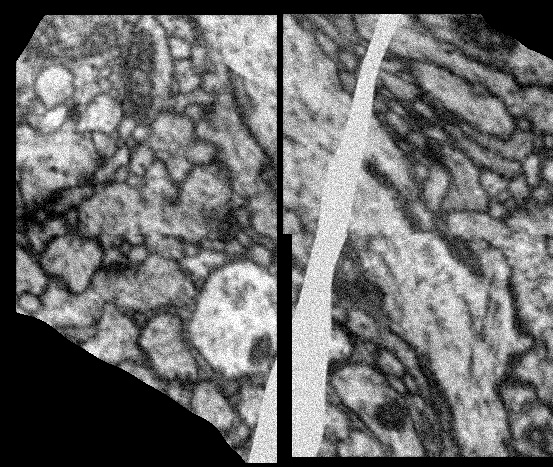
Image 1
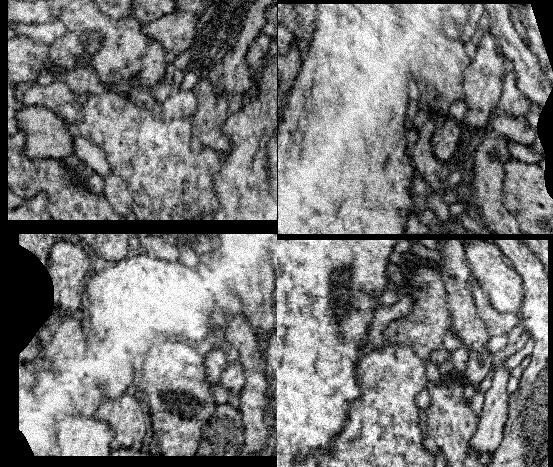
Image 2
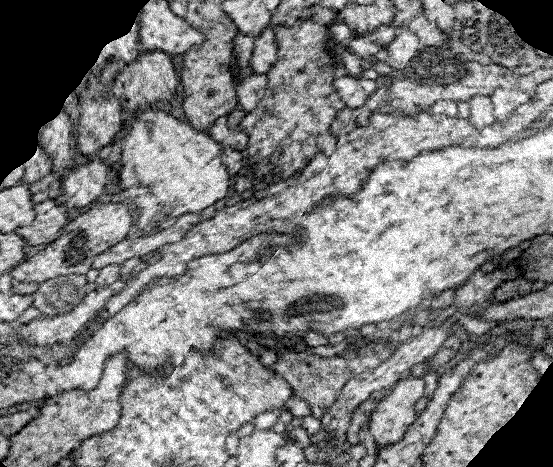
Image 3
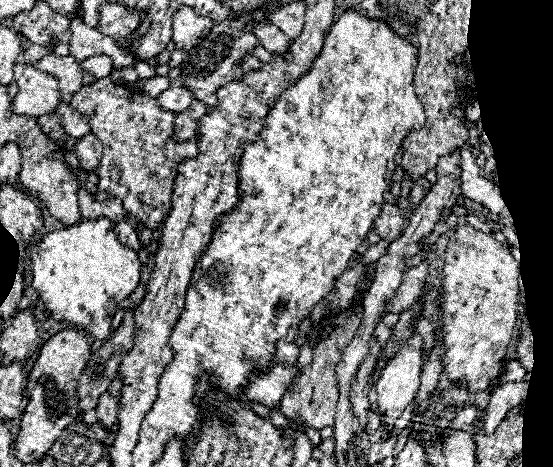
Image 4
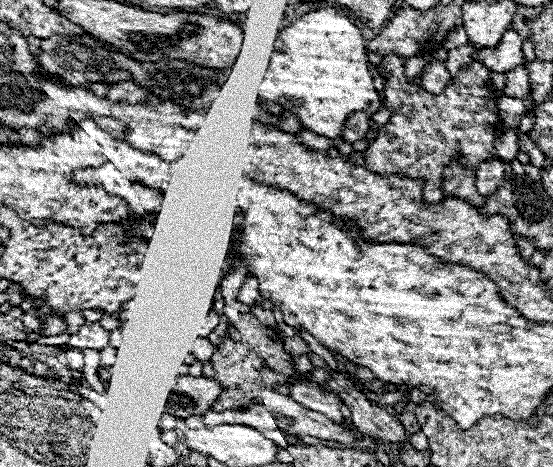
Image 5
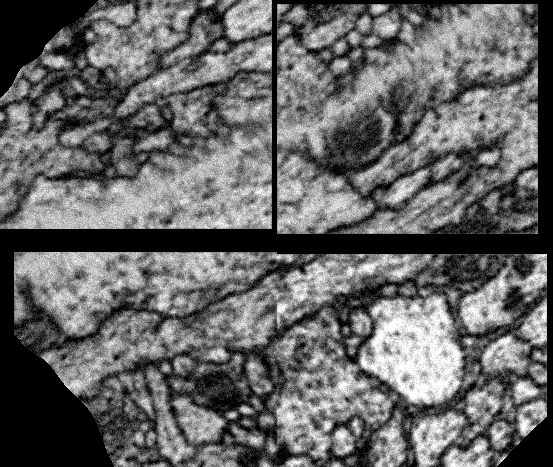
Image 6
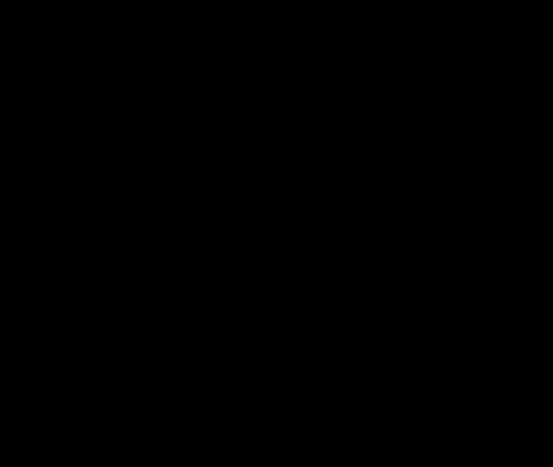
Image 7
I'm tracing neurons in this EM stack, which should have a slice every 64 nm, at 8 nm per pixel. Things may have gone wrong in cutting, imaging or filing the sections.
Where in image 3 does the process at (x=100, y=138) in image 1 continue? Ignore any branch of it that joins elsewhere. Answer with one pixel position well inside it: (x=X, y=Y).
(x=363, y=46)

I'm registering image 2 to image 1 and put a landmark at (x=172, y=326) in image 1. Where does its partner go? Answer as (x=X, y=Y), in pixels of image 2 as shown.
(x=86, y=261)

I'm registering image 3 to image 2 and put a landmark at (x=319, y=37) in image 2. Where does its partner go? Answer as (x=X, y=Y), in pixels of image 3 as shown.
(x=512, y=156)

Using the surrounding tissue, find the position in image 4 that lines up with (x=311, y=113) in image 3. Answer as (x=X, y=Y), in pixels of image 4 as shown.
(x=154, y=137)

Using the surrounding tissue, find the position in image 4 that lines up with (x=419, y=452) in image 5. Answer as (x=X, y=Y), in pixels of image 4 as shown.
(x=443, y=176)

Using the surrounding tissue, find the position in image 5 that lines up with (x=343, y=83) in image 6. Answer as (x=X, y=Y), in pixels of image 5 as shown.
(x=214, y=339)

